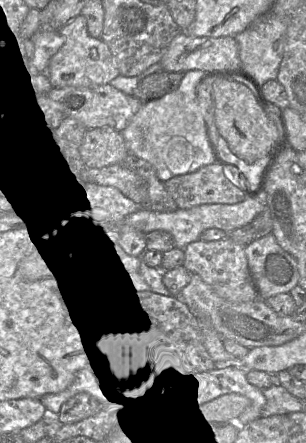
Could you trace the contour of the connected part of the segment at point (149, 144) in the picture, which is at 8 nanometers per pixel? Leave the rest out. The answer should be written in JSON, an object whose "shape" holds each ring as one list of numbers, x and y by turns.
{"shape":[[202,70,185,72,174,91,142,103,121,131,128,152,151,163,163,183,167,178,192,173,205,165,213,164,205,118,197,98,196,82,201,72]]}

